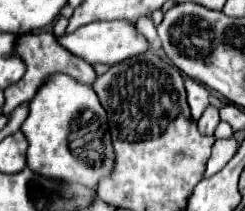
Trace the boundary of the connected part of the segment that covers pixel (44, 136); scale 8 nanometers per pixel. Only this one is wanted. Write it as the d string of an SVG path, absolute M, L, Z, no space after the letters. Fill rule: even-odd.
M54 74L50 76L50 80L46 80L46 84L38 90L38 94L30 100L30 114L26 118L26 122L22 124L22 132L28 138L28 164L32 172L38 172L40 176L58 180L60 184L84 184L86 188L90 188L92 192L96 192L96 186L100 182L100 178L108 176L114 170L114 148L110 142L110 134L108 134L108 118L106 118L106 110L102 108L102 104L98 102L96 92L86 86L76 82L74 78L66 76L66 74ZM84 110L90 112L102 112L102 130L104 130L104 160L100 166L90 166L86 162L80 162L74 154L70 154L70 146L68 146L68 136L70 136L70 122L82 114Z

